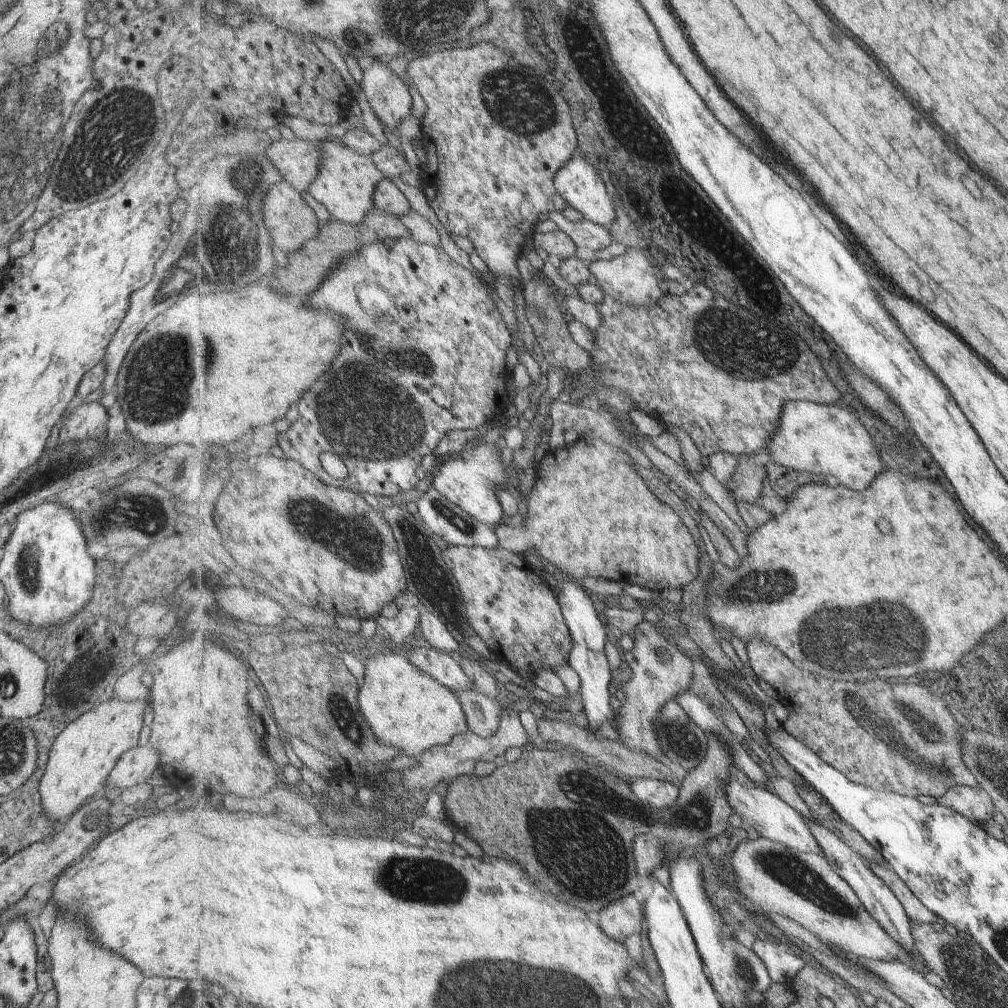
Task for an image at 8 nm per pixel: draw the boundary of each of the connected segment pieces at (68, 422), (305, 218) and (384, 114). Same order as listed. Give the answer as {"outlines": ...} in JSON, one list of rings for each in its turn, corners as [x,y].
{"outlines":[[[[76,401],[70,416],[62,422],[59,446],[75,444],[84,438],[96,438],[105,430],[109,418],[108,410],[100,401],[82,402],[79,405]]],[[[280,182],[280,184],[269,187],[263,205],[263,216],[274,242],[288,255],[297,253],[308,240],[314,240],[320,236],[322,223],[318,220],[312,206],[309,206],[306,200],[300,196],[298,188],[292,182]]],[[[375,59],[364,75],[362,87],[368,94],[371,106],[382,122],[397,133],[400,124],[413,114],[414,98],[410,88],[396,66],[388,66],[388,61]]]]}

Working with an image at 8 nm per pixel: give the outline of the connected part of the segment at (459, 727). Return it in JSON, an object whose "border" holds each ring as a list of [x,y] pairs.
{"border":[[[395,644],[388,647],[385,652],[373,655],[369,662],[368,676],[362,683],[358,700],[364,710],[364,717],[378,736],[378,740],[386,745],[396,746],[407,756],[420,757],[434,746],[448,746],[456,736],[471,732],[468,716],[459,695],[452,691],[450,686],[436,680],[432,674],[414,666],[414,662],[410,662],[406,653],[400,652]]]}

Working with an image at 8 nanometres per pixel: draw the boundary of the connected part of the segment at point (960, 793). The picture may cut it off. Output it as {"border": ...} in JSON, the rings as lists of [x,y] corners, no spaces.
{"border":[[[965,785],[951,787],[942,798],[936,800],[958,814],[966,816],[971,822],[990,822],[996,809],[990,796],[982,788],[971,788]]]}

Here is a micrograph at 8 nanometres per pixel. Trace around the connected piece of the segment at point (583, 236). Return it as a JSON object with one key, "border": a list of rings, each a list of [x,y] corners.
{"border":[[[549,211],[546,216],[558,229],[564,230],[580,250],[604,250],[614,242],[610,228],[596,224],[586,218],[583,222],[573,223],[557,211]]]}

